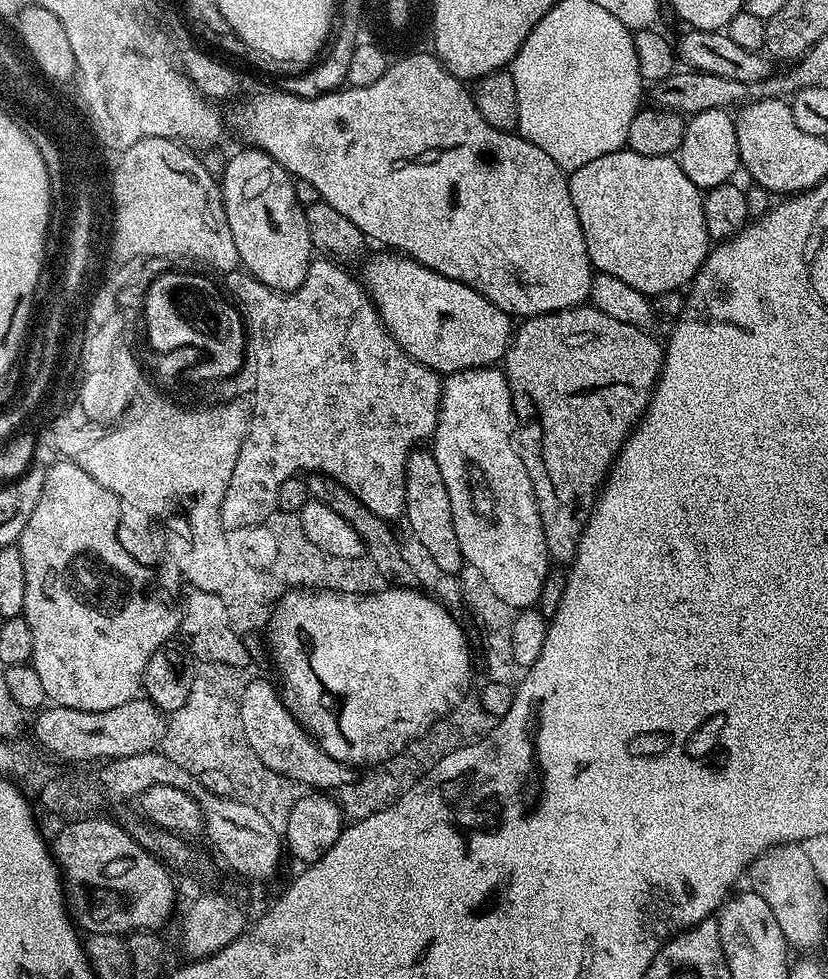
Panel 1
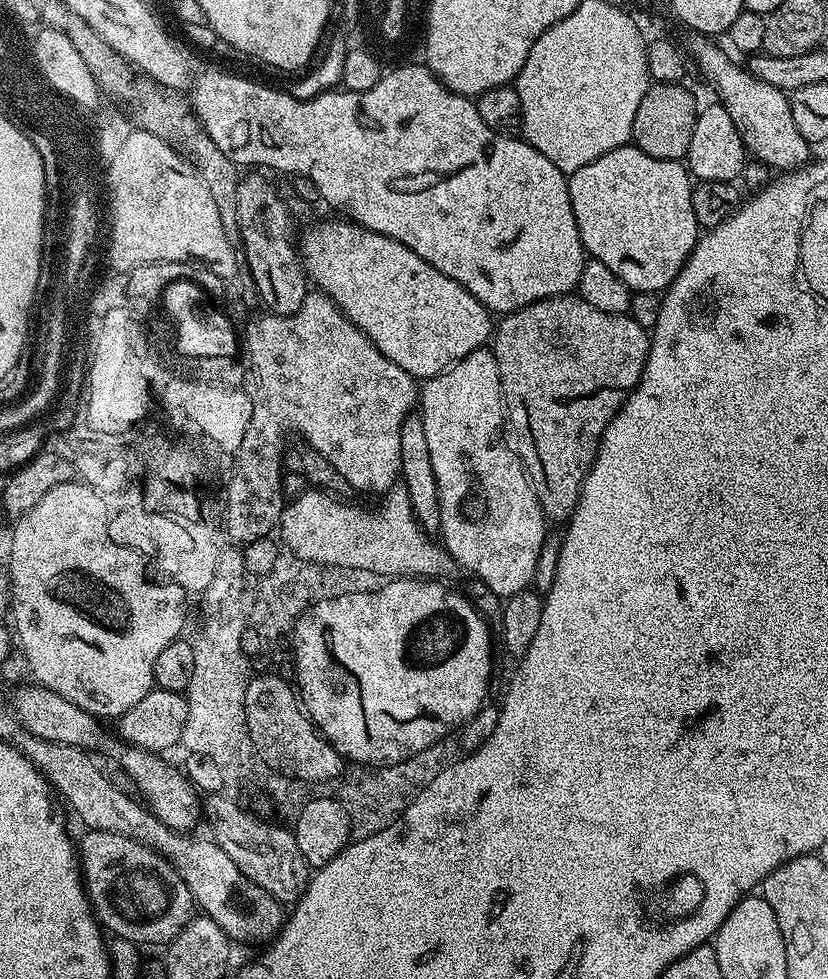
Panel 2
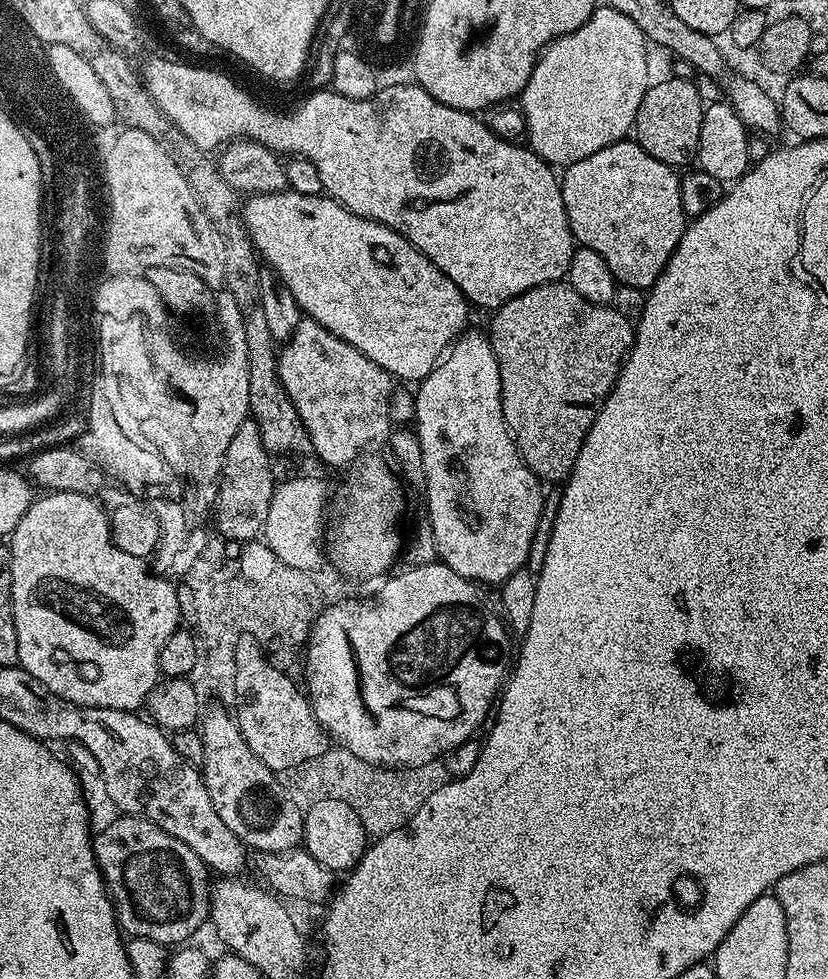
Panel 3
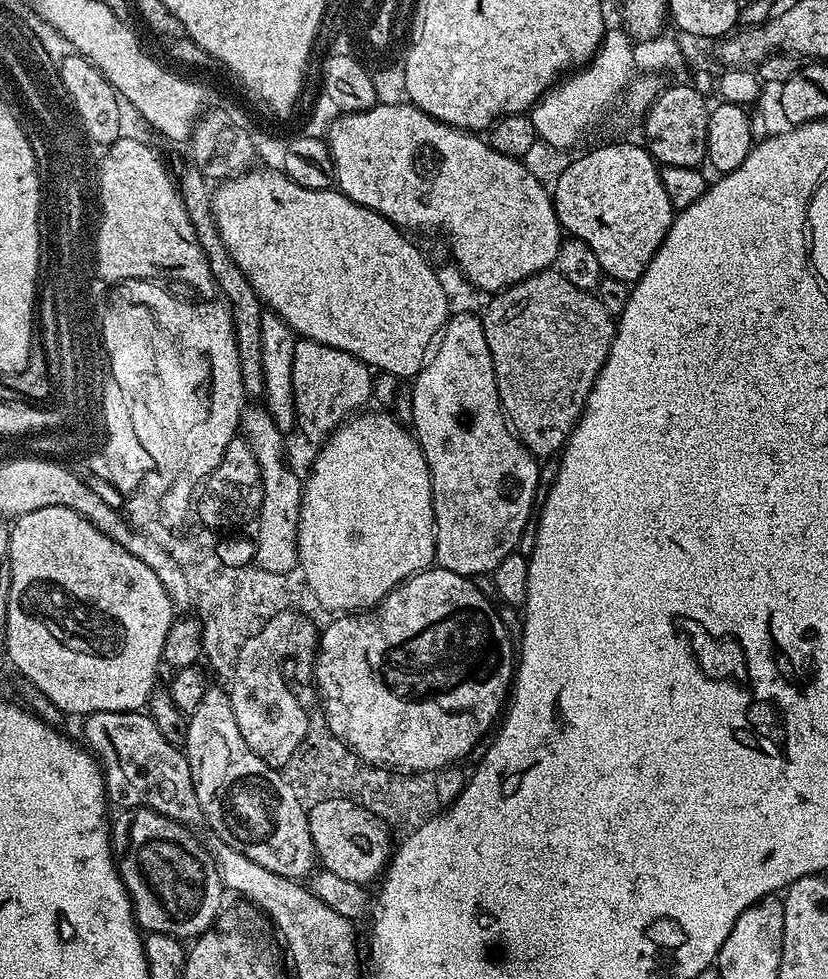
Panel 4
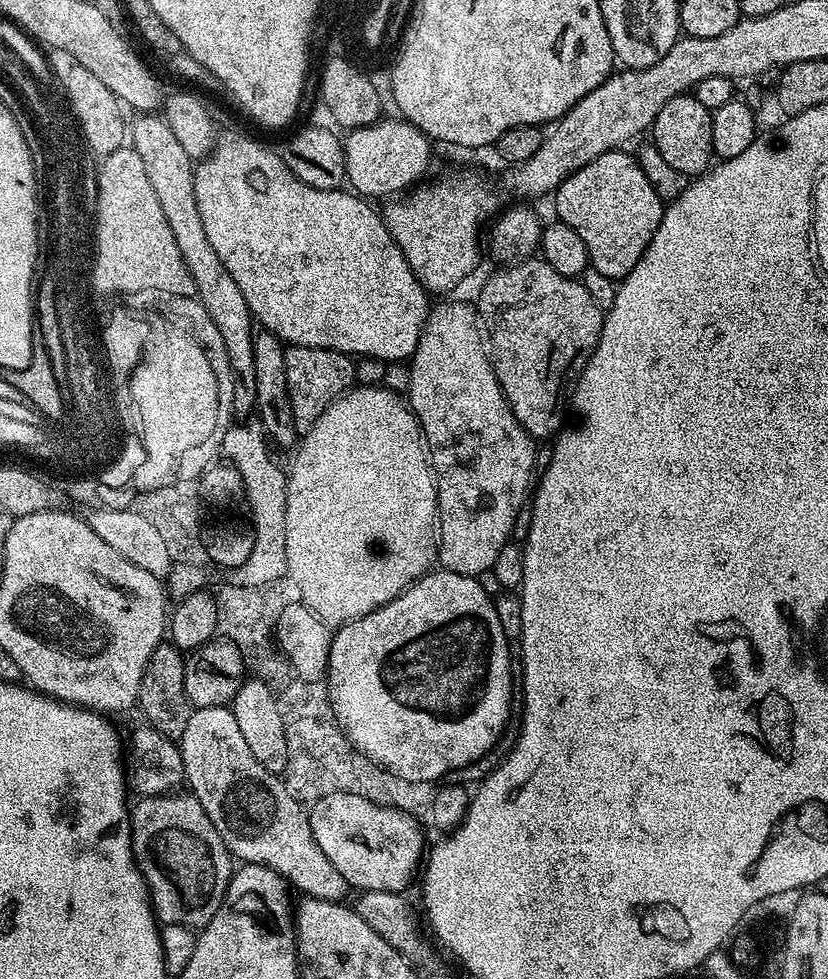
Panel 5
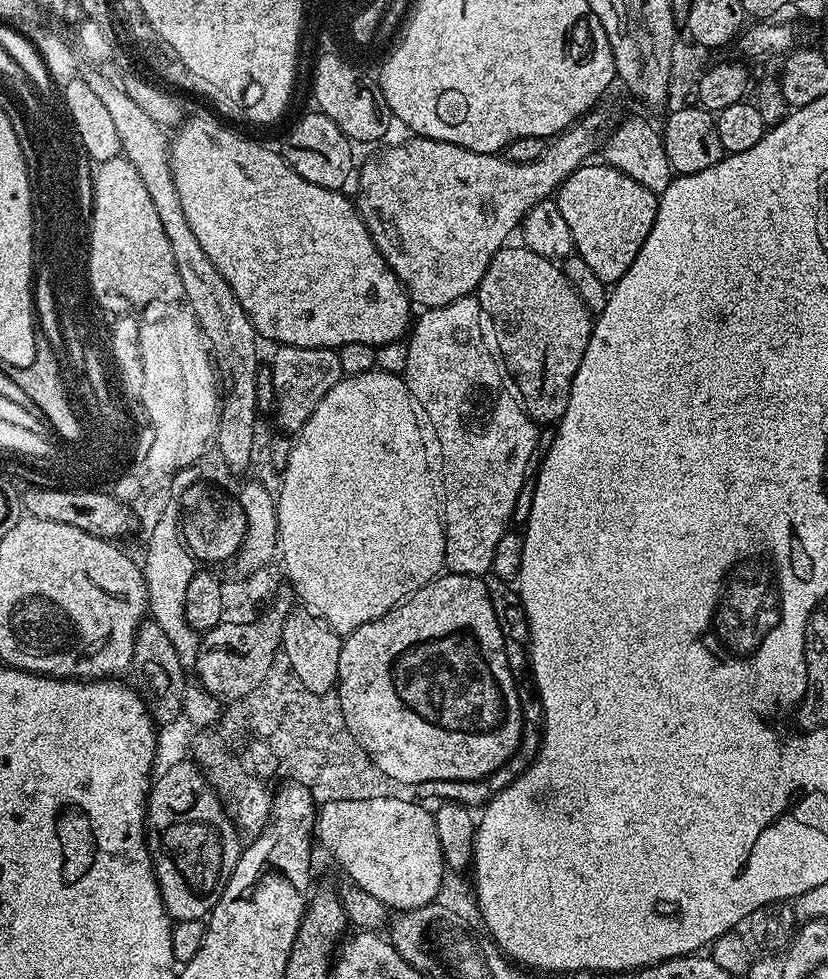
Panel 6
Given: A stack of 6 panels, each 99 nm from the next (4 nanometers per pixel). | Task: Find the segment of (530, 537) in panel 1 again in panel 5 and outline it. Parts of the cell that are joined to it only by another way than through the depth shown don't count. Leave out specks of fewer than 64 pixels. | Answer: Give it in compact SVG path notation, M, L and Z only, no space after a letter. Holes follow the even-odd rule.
M452 300L449 304L440 304L428 313L428 320L420 335L418 346L414 350L410 361L410 386L406 393L410 407L420 419L422 430L428 439L428 449L432 451L432 466L436 469L436 510L438 513L438 564L441 569L479 578L483 572L489 571L494 566L494 558L512 540L514 522L518 518L518 510L522 510L529 503L530 493L534 488L534 473L537 471L536 462L537 445L533 437L518 422L518 418L510 410L504 392L500 389L498 378L492 369L492 357L489 345L486 343L485 333L482 331L482 321L477 305L467 304L464 300Z

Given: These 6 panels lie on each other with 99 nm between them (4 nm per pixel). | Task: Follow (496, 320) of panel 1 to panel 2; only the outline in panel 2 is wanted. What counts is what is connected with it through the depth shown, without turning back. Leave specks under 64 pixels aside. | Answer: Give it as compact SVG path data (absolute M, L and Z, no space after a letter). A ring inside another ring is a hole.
M336 219L340 220L324 220L320 228L308 228L304 237L299 237L298 251L307 279L331 298L390 362L402 366L417 381L427 382L491 341L493 317L454 278L434 270L402 242L347 219Z

